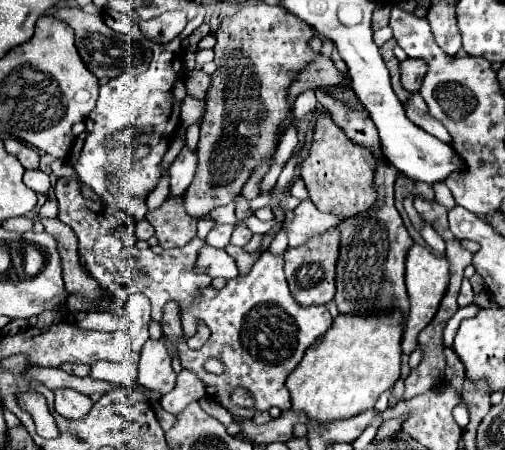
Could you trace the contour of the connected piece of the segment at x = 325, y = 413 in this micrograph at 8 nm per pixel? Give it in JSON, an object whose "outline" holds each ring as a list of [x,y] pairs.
{"outline":[[[336,316],[332,328],[306,350],[302,364],[298,364],[286,380],[286,388],[292,398],[290,410],[304,412],[310,422],[330,424],[336,420],[354,418],[374,408],[378,396],[400,378],[400,340],[402,328],[398,328],[398,316],[374,316],[370,320],[362,320],[360,316]]]}

